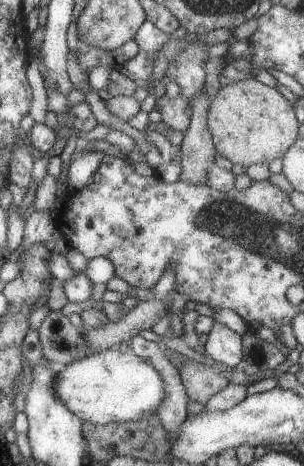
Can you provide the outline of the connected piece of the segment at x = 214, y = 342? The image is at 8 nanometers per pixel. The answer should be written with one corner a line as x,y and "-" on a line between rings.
215,321
204,344
206,355
211,356
217,365
226,364
229,368
237,368
243,358
241,338
226,325

